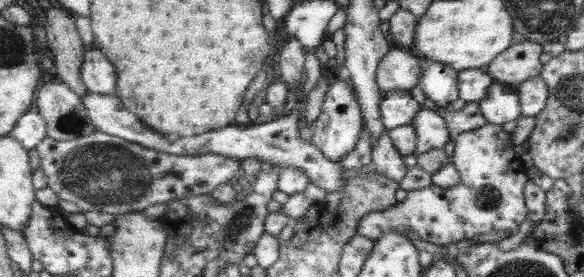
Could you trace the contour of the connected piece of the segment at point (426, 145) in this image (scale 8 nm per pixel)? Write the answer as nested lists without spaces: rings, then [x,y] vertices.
[[[422,109],[414,118],[412,127],[417,133],[417,147],[414,152],[416,156],[431,149],[444,149],[453,140],[445,119],[435,111]]]

